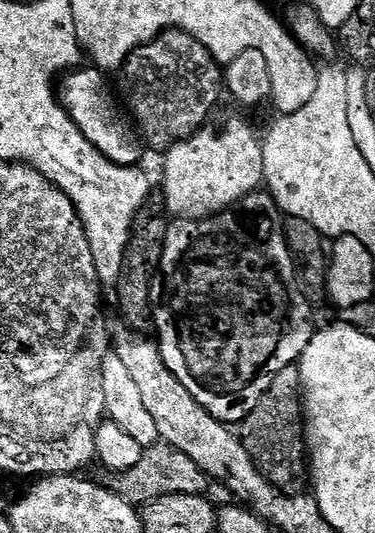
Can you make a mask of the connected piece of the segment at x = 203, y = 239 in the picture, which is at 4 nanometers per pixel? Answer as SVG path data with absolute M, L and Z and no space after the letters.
M257 189L251 195L237 201L233 207L227 207L217 215L212 215L209 219L176 219L167 224L164 232L164 252L160 258L158 268L158 290L150 300L150 319L156 322L156 331L160 334L158 346L170 373L186 385L190 396L194 401L225 425L239 425L243 419L258 405L262 393L270 389L270 381L282 373L282 369L293 366L299 360L300 354L306 349L306 345L314 334L314 326L308 320L310 304L300 295L296 288L296 276L294 274L294 260L288 252L288 243L284 240L284 219L279 207L276 206L275 199L263 190Z

